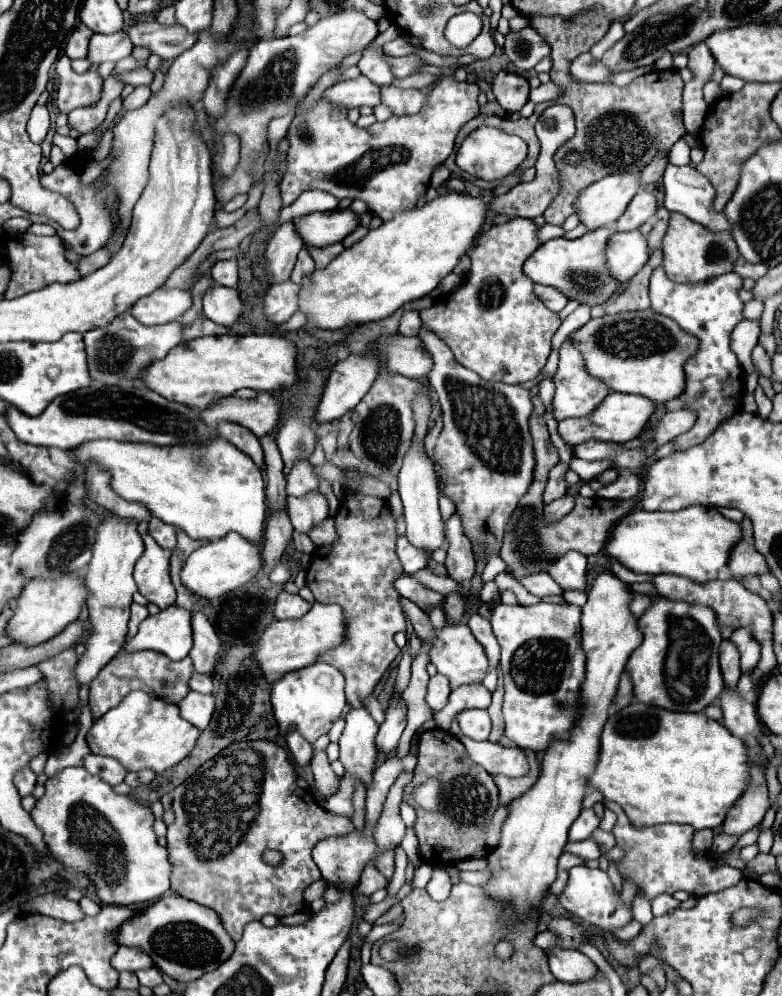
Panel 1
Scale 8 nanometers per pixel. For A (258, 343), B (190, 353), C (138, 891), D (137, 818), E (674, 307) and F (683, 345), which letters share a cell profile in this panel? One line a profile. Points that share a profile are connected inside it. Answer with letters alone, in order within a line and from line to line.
A B
C D
E
F

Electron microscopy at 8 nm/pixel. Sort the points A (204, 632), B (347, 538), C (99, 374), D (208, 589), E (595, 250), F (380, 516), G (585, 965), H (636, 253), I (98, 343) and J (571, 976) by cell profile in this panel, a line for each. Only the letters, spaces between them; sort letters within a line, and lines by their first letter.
A
B F
C I
D
E
G J
H

